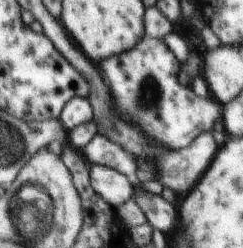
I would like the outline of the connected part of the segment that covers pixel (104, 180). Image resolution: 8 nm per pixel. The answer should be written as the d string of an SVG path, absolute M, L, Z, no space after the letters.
M91 164L89 167L92 189L113 208L134 197L135 187L128 177L106 166Z

